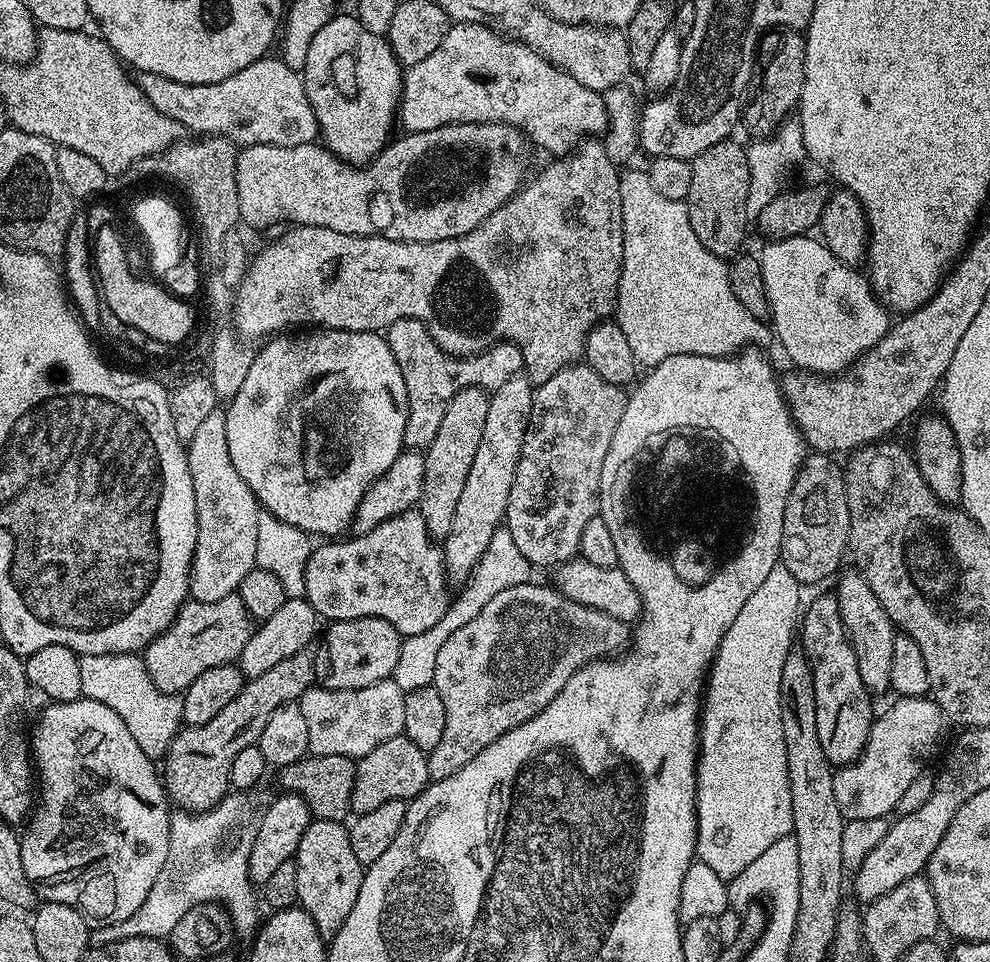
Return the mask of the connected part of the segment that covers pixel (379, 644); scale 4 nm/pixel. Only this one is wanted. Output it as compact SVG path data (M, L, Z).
M354 618L353 620L338 620L327 625L328 633L324 636L324 656L328 659L327 687L342 690L358 690L366 686L374 686L374 682L387 680L391 677L394 666L400 664L401 635L390 622L382 618Z

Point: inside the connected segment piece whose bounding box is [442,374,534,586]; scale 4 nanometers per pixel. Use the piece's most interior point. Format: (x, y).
(481, 507)

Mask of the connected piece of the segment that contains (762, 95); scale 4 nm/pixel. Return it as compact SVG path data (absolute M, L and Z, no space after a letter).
M778 27L765 32L760 37L754 64L758 69L758 79L750 99L742 109L742 124L748 127L749 137L763 138L772 135L797 111L806 74L804 36L795 28Z

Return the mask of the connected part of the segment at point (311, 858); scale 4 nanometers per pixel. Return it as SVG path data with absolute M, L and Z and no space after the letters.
M313 819L306 834L302 834L302 842L298 842L298 850L294 857L298 866L298 904L314 918L314 926L318 926L320 935L331 938L342 930L342 922L346 922L346 914L350 914L354 902L358 902L358 890L364 881L365 865L354 858L354 850L350 850L348 828L339 820Z

